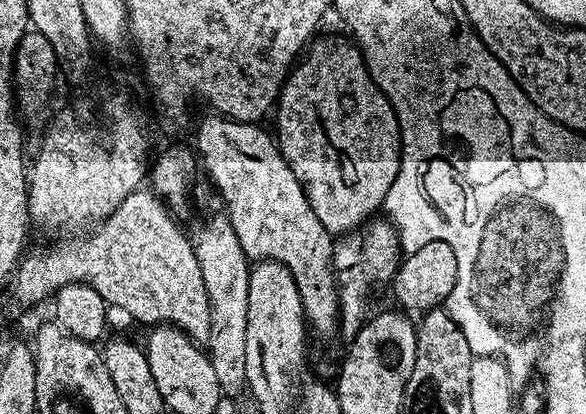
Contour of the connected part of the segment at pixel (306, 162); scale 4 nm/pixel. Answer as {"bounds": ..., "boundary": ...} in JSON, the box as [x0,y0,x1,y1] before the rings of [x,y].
{"bounds":[274,37,400,235],"boundary":[[[322,37],[311,42],[310,48],[307,50],[308,58],[301,65],[299,62],[289,72],[284,84],[280,86],[278,104],[274,109],[274,114],[276,113],[274,137],[280,146],[280,154],[287,159],[290,171],[294,171],[314,215],[318,215],[318,223],[322,223],[322,227],[326,227],[326,231],[330,234],[343,235],[359,229],[375,214],[372,213],[375,209],[379,210],[383,206],[400,166],[400,124],[396,118],[394,107],[388,102],[388,97],[376,86],[376,80],[369,75],[368,66],[364,63],[364,54],[360,52],[359,48],[351,40],[348,42],[339,41],[336,37]]]}

